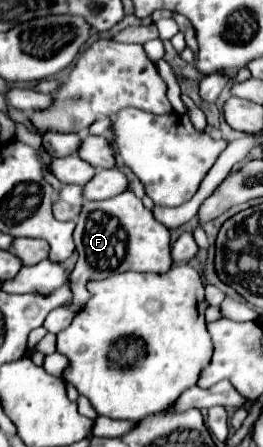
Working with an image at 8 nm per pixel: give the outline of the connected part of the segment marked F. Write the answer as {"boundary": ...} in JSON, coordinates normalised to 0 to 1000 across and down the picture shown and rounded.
{"boundary":[[[498,427],[399,450],[323,450],[300,477],[293,508],[278,521],[300,584],[270,611],[270,655],[278,664],[240,682],[323,682],[346,664],[323,647],[338,624],[399,624],[468,606],[544,606],[544,611],[627,611],[658,593],[643,517],[627,503],[597,499],[567,468],[544,463]]]}

